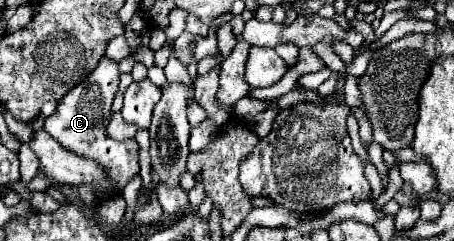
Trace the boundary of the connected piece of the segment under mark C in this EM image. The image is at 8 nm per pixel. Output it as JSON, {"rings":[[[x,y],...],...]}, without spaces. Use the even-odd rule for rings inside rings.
{"rings":[[[104,55],[98,67],[82,83],[78,83],[70,93],[66,93],[66,97],[58,103],[58,111],[44,119],[44,131],[50,133],[66,149],[78,153],[80,157],[88,157],[104,165],[114,185],[122,189],[140,171],[140,165],[138,165],[136,141],[120,143],[106,137],[106,125],[110,121],[110,107],[118,93],[118,83],[120,83],[118,63]]]}

